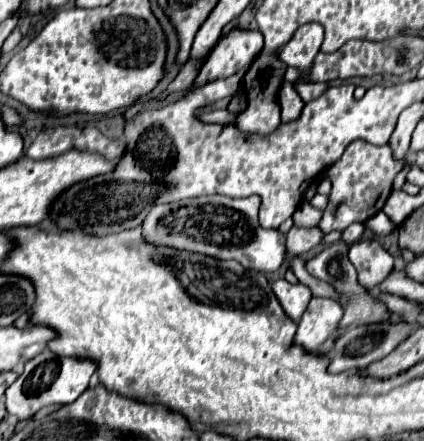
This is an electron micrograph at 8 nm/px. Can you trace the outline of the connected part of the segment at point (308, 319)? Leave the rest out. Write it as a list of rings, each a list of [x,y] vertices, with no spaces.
[[[312,297],[304,317],[298,323],[296,343],[306,351],[316,351],[336,329],[344,315],[344,309],[334,299]]]

